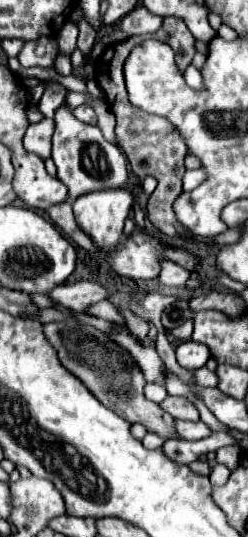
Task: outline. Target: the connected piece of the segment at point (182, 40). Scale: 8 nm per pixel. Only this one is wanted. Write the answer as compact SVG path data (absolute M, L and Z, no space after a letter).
M163 18L163 26L157 32L149 34L149 38L159 38L161 42L165 42L173 48L177 68L183 74L185 68L191 64L193 54L195 54L195 48L193 48L195 38L189 32L189 28L185 26L185 22L179 18Z

